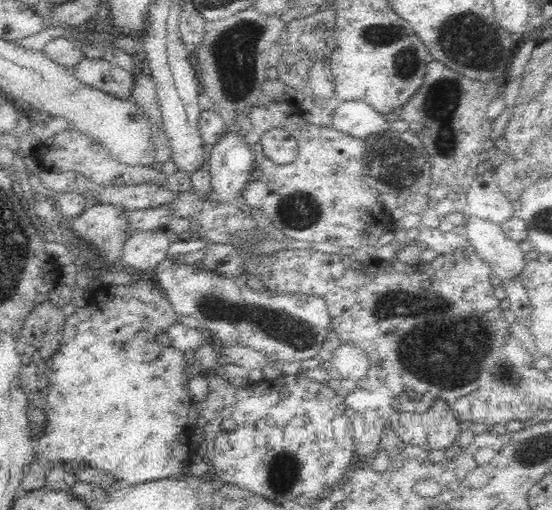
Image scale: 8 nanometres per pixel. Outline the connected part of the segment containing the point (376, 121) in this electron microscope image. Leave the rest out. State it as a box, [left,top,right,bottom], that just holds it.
[330,101,399,140]

